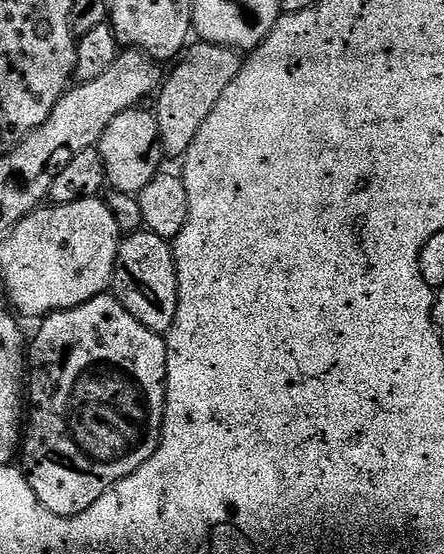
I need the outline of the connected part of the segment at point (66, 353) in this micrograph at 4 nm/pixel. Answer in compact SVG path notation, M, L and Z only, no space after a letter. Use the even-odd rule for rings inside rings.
M110 294L63 312L51 312L39 324L34 341L28 344L28 419L20 444L20 464L46 509L57 516L75 516L88 510L104 490L140 470L162 443L166 341L136 322Z

